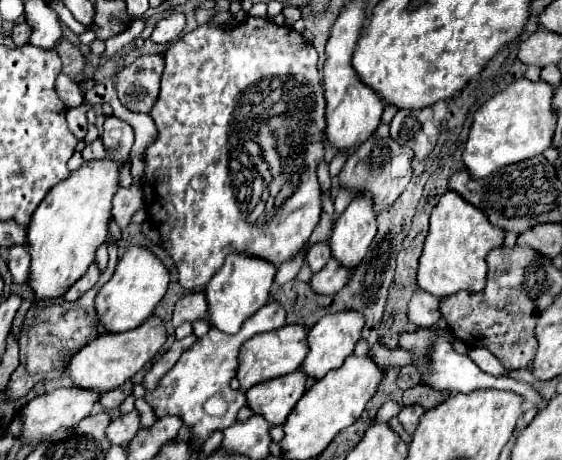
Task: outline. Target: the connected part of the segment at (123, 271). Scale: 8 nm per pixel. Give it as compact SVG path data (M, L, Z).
M130 247L116 263L116 271L110 281L96 295L96 319L110 333L124 333L142 325L160 303L168 289L170 273L162 261L144 247Z

